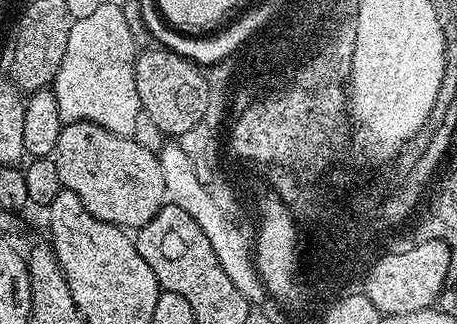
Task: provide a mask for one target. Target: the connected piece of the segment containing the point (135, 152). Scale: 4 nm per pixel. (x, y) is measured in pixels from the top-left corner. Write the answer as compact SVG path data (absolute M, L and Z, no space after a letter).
M92 122L61 125L54 157L61 187L74 192L74 196L82 200L82 208L106 224L135 232L142 229L166 205L166 180L162 180L162 164L157 151L142 148L142 144L138 144L133 137L116 135Z

